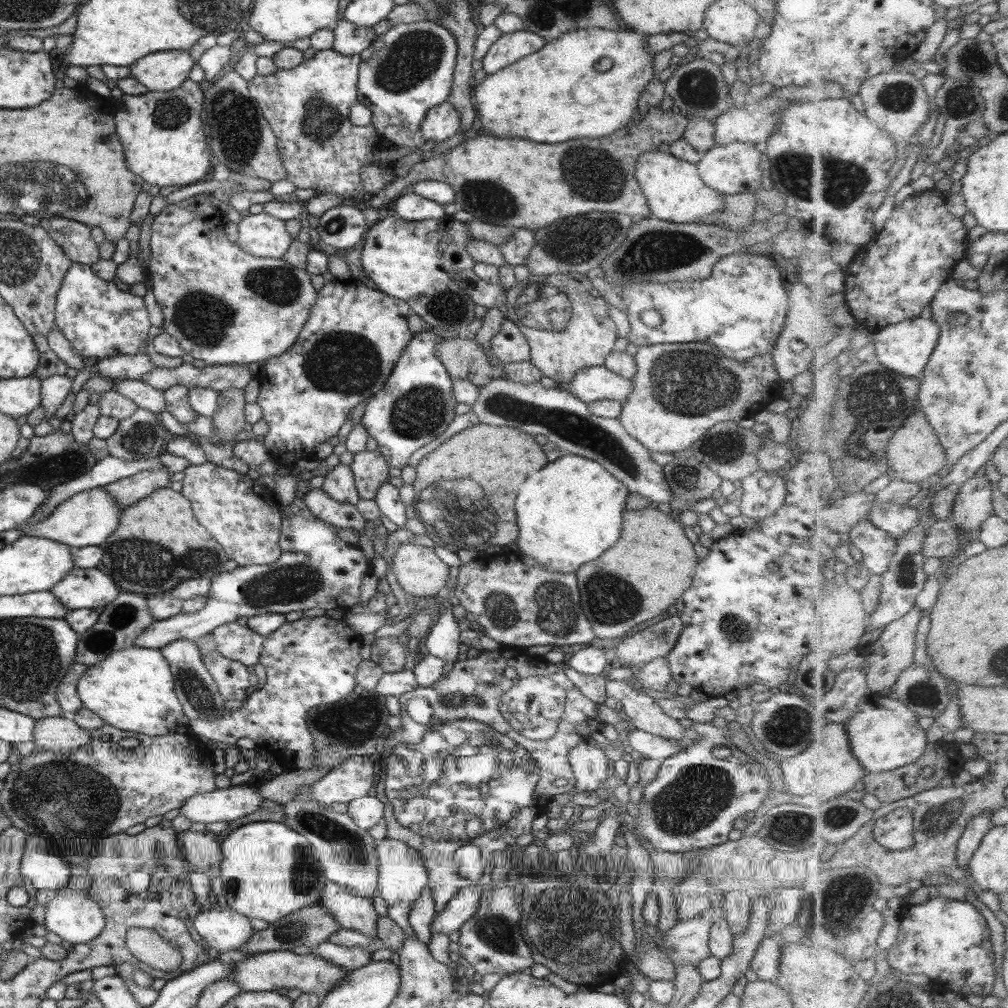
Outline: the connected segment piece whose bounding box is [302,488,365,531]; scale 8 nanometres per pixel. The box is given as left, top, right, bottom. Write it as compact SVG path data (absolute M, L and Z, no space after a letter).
M320 488L308 490L302 501L315 519L335 529L359 531L364 528L365 521L354 506L331 500Z

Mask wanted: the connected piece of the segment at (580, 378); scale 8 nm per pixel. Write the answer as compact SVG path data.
M594 366L576 370L566 392L585 404L595 400L622 403L627 393L631 392L631 383L609 372L604 366Z

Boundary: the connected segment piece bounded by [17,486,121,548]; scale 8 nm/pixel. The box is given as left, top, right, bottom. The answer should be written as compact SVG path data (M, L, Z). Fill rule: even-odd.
M98 486L73 494L67 500L63 500L49 516L45 517L45 520L35 522L35 524L29 524L27 521L17 526L17 529L21 535L50 539L55 543L65 544L65 547L69 548L99 547L105 538L117 528L120 512L120 508L106 493L104 486Z

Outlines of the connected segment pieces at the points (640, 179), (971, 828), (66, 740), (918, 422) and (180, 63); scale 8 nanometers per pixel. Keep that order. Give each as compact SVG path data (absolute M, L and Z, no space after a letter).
M658 149L642 152L637 158L634 177L646 199L650 216L672 223L708 222L711 213L722 209L725 196L703 185L697 174L696 165L675 158Z
M982 812L981 815L971 820L967 830L960 837L956 861L958 866L967 866L969 868L971 859L975 851L979 848L983 837L994 828L993 812Z
M67 716L34 720L32 742L39 751L71 752L88 740L88 731L79 728Z
M922 410L910 413L905 424L898 428L898 431L891 437L886 457L895 477L903 479L907 483L926 484L929 476L937 474L939 470L943 470L947 466L946 449L943 448L938 433L935 432Z
M164 51L147 54L129 66L130 78L137 80L148 92L168 92L179 88L188 79L188 73L194 65L187 51Z

